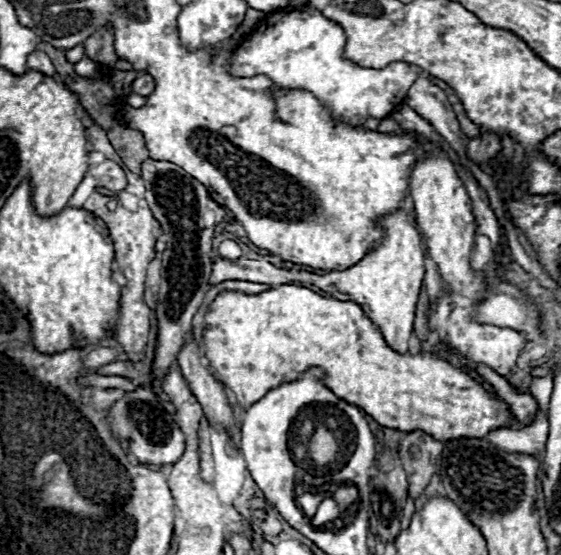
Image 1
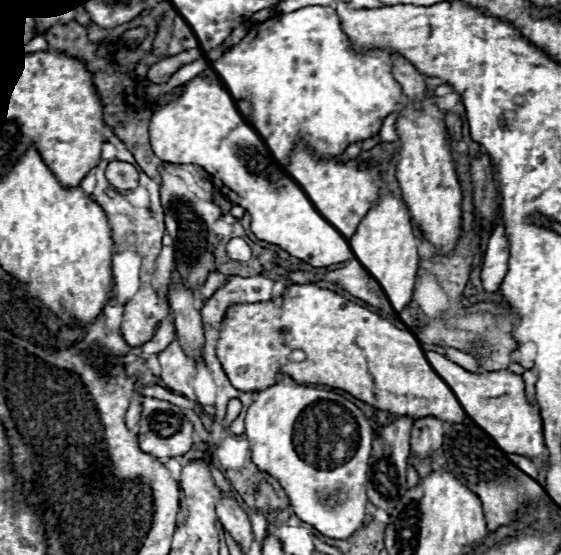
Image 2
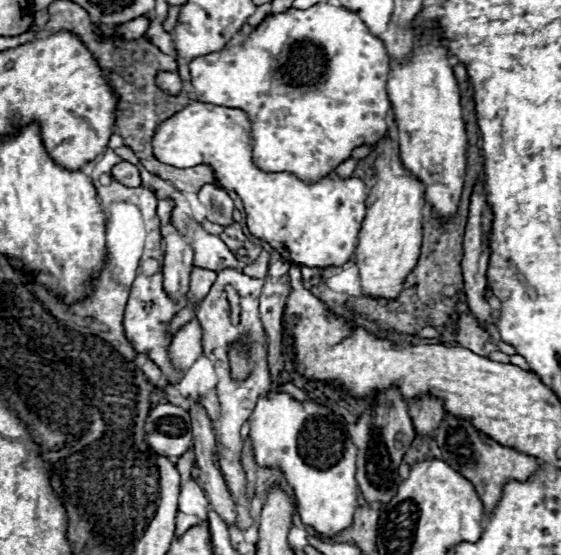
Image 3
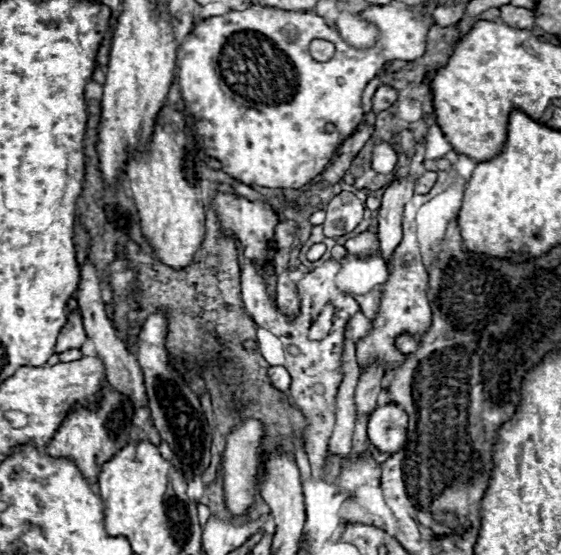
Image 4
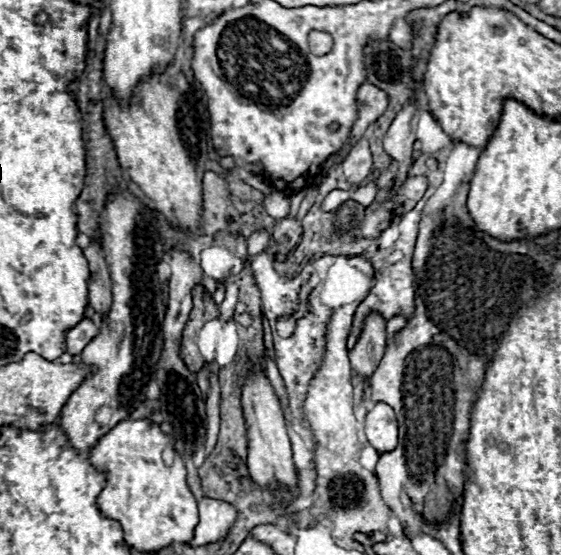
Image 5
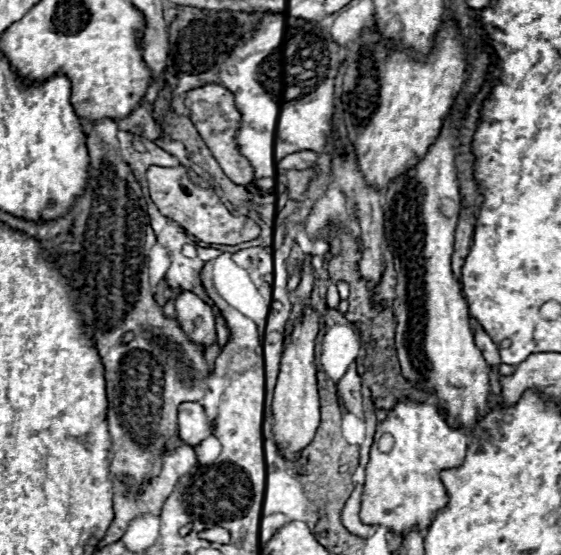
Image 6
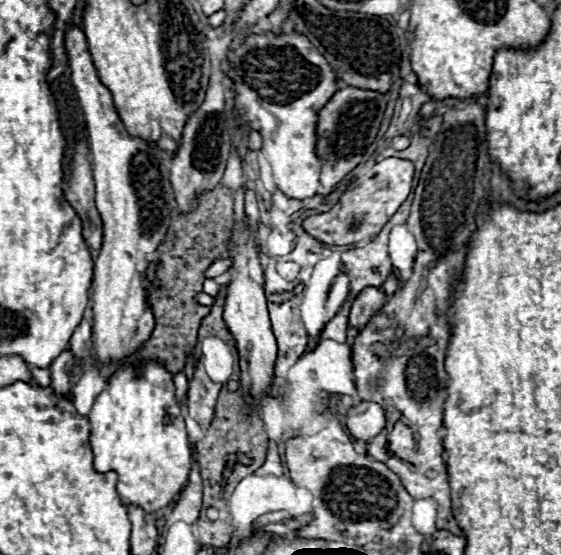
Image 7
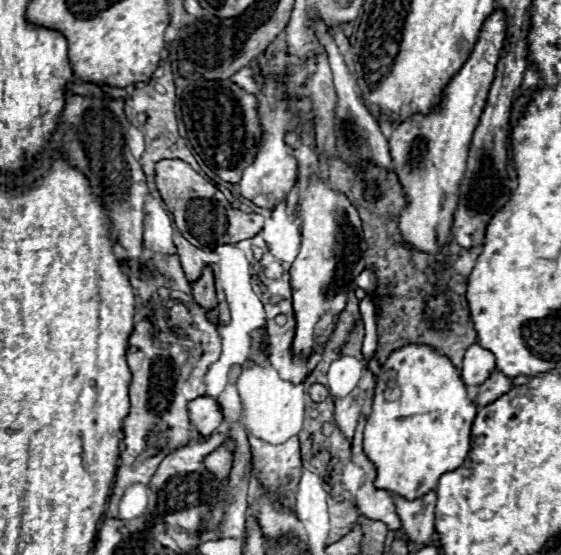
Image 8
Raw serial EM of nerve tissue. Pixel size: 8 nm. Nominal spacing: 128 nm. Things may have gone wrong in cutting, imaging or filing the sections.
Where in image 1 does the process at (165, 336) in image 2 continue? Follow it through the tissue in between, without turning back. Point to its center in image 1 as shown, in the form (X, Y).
(105, 356)

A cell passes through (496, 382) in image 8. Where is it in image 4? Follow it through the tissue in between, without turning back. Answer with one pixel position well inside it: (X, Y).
(71, 337)

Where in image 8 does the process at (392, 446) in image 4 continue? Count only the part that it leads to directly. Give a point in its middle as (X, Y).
(206, 414)

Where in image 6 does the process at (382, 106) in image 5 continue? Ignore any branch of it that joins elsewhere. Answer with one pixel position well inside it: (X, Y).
(213, 110)

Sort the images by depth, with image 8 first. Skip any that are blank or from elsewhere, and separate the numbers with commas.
8, 7, 6, 5, 4, 3, 2, 1

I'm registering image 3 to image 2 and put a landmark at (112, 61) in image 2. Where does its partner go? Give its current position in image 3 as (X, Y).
(107, 64)

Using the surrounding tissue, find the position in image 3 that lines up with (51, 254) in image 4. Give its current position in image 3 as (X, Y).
(501, 251)

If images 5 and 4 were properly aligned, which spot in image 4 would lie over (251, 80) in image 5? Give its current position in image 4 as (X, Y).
(248, 87)

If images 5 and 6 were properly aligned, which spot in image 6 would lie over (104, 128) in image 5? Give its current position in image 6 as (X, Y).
(447, 126)

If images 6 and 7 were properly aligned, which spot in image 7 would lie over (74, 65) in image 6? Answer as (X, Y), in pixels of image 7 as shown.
(492, 62)

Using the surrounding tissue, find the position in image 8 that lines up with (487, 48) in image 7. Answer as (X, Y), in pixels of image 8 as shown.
(74, 51)

